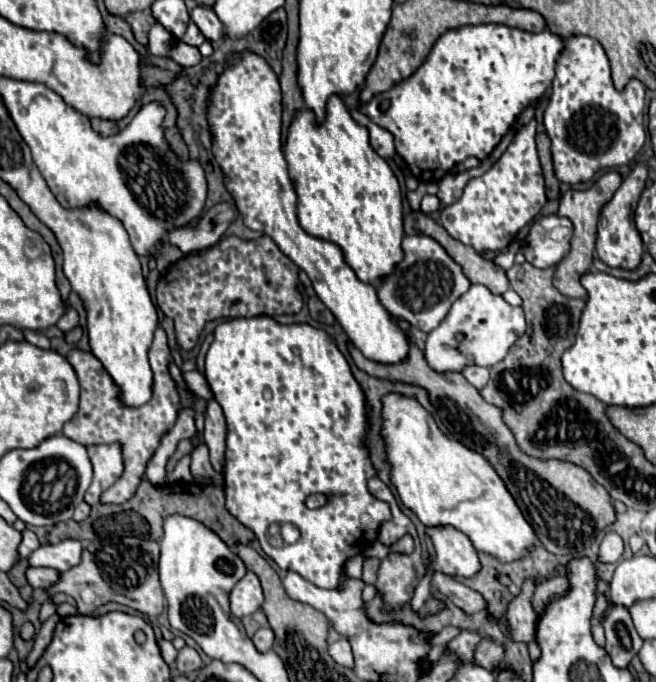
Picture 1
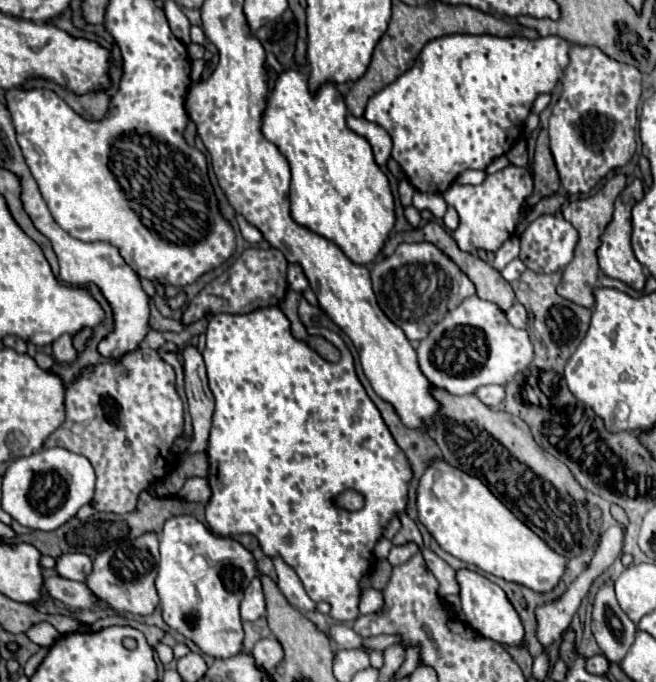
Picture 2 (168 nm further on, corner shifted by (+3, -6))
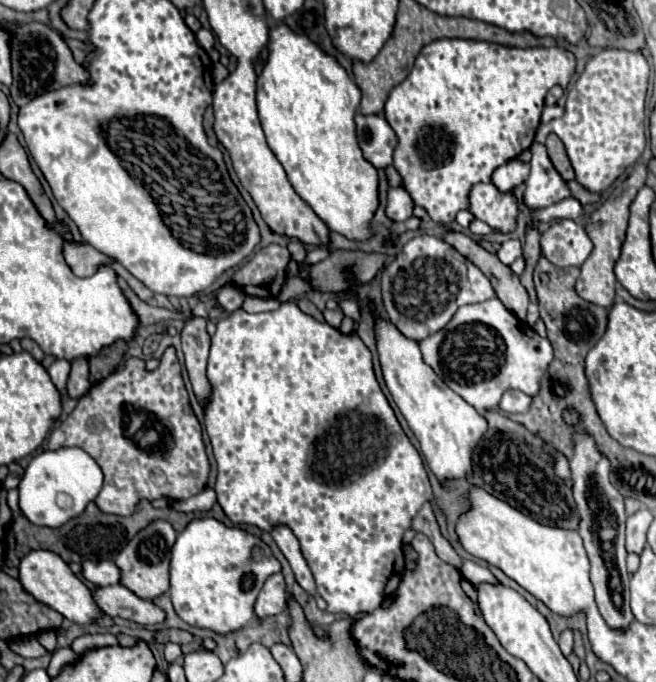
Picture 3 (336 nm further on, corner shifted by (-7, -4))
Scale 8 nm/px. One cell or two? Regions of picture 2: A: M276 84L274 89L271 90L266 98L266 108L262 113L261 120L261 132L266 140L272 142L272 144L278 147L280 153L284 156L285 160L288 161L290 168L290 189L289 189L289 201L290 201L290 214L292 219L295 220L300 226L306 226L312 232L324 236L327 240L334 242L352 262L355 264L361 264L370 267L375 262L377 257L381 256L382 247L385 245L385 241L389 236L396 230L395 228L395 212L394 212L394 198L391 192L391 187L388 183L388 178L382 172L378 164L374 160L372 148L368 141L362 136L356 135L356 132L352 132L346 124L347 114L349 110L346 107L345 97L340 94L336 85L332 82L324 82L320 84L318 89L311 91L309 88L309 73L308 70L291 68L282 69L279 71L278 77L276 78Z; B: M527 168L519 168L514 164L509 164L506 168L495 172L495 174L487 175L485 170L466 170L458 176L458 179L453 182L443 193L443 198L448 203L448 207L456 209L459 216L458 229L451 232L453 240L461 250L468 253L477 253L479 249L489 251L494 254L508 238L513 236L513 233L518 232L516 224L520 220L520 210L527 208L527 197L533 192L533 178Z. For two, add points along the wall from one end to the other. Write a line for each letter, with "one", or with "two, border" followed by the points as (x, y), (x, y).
A: one
B: two, border (487, 175), (480, 183), (476, 184), (455, 182)

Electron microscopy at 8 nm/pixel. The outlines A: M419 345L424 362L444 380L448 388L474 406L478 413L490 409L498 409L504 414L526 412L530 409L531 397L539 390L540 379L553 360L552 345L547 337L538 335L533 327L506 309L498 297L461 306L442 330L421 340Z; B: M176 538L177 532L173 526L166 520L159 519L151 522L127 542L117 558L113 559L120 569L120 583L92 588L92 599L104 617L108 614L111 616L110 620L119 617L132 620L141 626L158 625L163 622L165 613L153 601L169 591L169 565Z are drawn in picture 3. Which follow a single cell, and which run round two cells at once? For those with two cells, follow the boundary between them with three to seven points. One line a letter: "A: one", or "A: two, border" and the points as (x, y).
A: two, border (531, 396), (520, 389), (509, 388), (500, 396), (497, 408)
B: two, border (118, 583), (121, 583), (139, 597), (152, 601)

